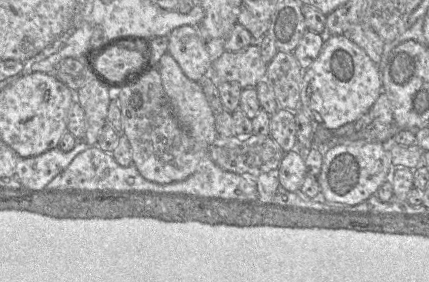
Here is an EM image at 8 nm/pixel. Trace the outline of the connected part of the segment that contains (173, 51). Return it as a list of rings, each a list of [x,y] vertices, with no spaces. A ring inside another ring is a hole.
[[[184,25],[173,29],[168,35],[167,53],[175,59],[190,80],[197,82],[211,72],[212,61],[207,43],[195,26]]]

